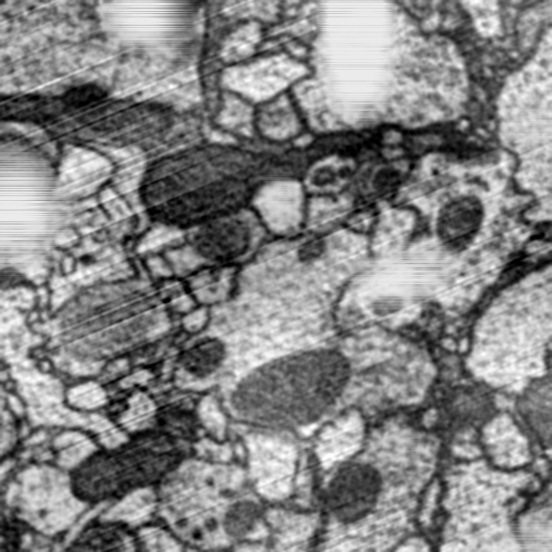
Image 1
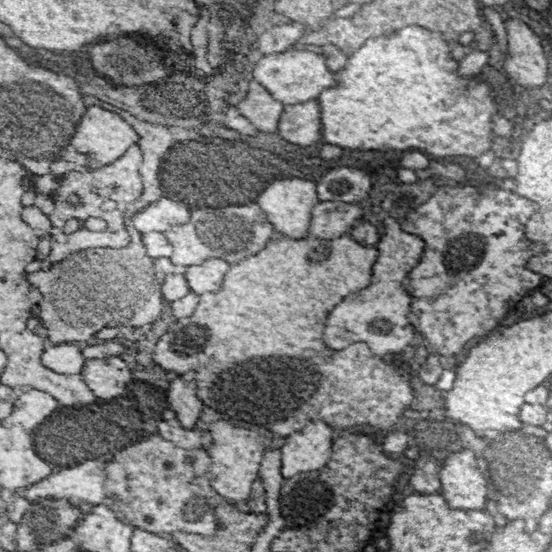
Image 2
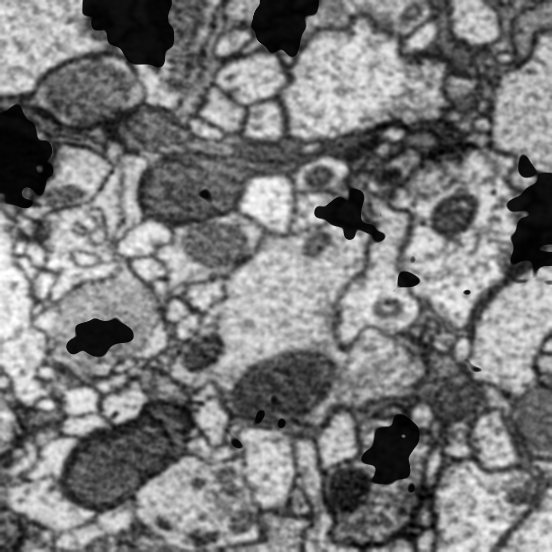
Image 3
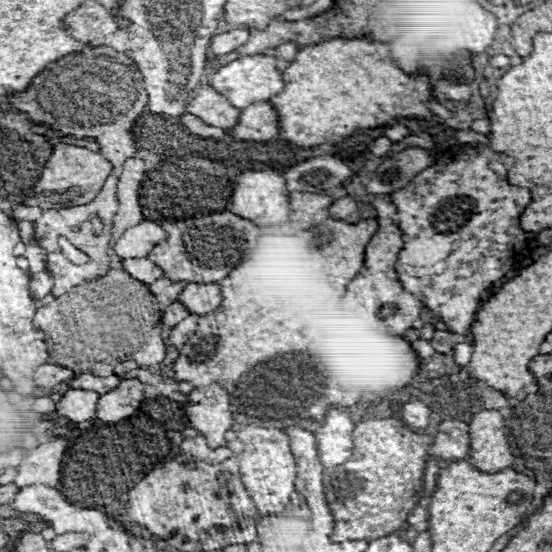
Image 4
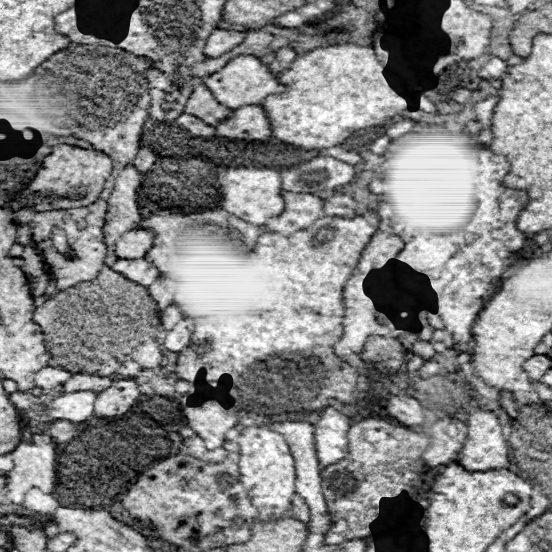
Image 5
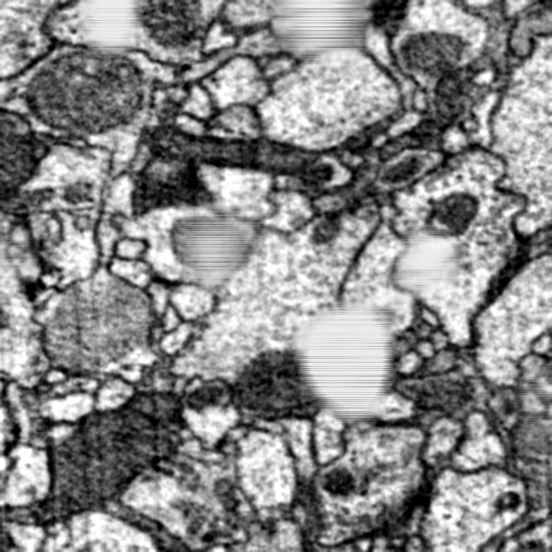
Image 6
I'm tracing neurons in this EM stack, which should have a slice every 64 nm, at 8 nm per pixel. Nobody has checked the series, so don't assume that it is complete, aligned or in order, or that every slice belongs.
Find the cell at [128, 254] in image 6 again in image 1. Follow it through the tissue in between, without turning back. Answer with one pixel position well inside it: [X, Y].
[155, 241]

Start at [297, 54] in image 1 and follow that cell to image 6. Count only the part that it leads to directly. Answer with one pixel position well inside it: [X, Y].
[278, 66]

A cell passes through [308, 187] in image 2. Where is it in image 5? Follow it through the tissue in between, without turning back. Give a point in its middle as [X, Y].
[253, 194]

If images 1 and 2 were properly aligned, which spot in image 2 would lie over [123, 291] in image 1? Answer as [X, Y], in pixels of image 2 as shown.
[123, 261]

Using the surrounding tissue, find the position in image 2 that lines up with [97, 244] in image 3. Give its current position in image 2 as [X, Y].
[106, 210]

